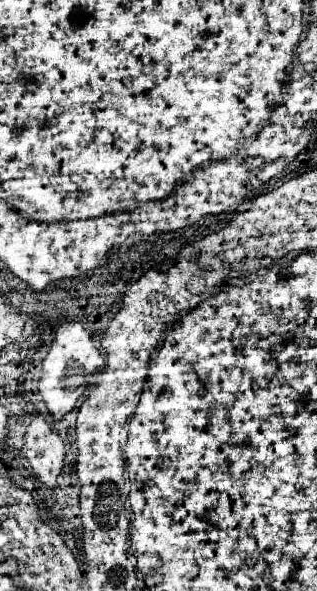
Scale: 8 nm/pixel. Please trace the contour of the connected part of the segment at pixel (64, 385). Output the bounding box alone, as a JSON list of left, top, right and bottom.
[41,321,107,419]

